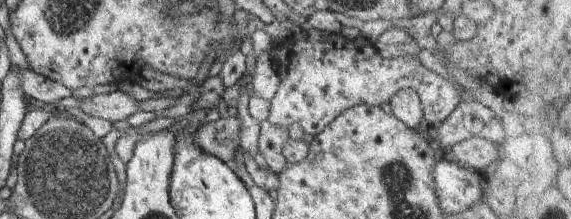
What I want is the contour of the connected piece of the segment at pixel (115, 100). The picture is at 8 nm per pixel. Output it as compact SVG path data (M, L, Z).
M97 91L93 94L93 97L81 99L79 108L91 117L105 119L113 123L127 120L137 111L141 111L139 103L135 99L119 91L109 92L108 94Z

